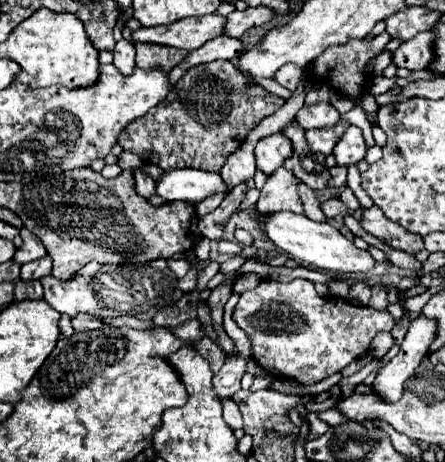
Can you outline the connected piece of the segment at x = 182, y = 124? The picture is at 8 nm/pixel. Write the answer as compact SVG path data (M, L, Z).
M230 60L194 66L170 88L162 104L118 136L118 144L126 152L138 154L144 162L156 164L162 170L198 168L220 172L226 158L244 142L246 134L284 104L284 98L268 92L264 92L266 96L246 94L246 84L246 78Z

